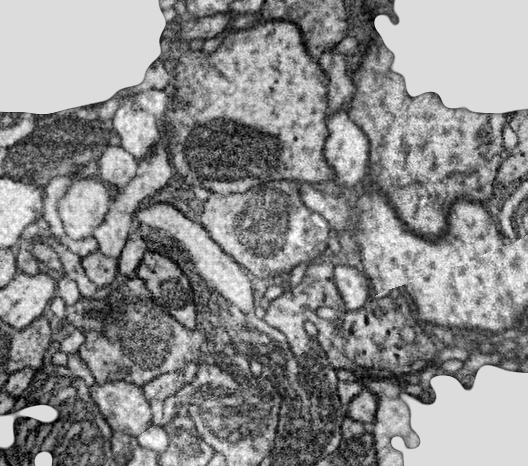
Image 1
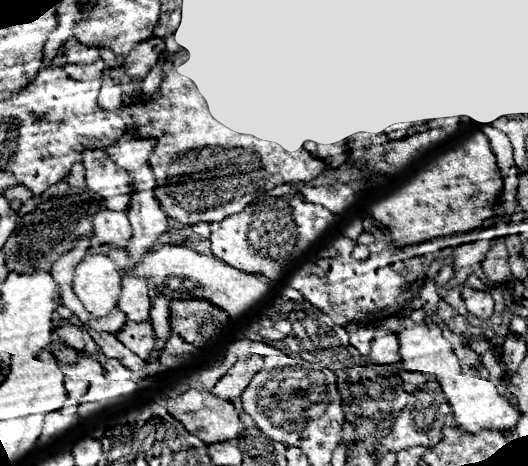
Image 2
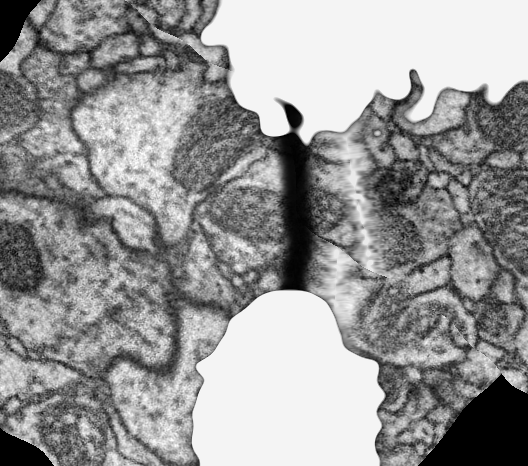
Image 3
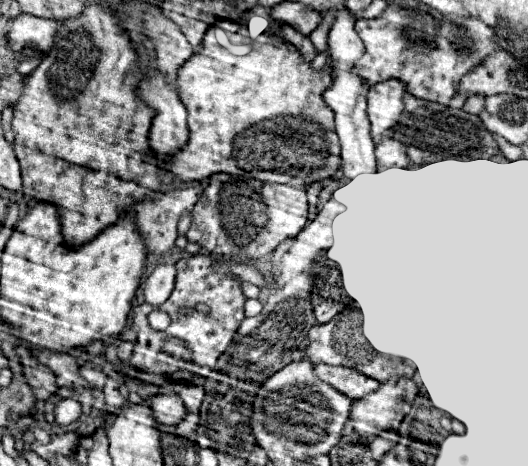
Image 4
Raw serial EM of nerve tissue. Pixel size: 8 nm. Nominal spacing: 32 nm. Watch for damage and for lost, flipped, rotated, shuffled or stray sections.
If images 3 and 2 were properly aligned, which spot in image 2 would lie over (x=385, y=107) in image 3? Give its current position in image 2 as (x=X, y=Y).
(x=83, y=343)

